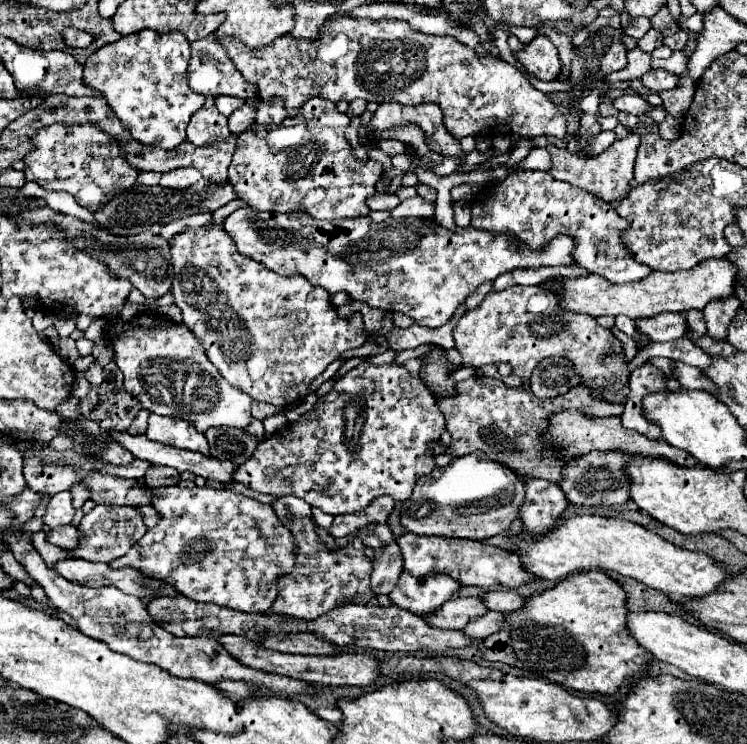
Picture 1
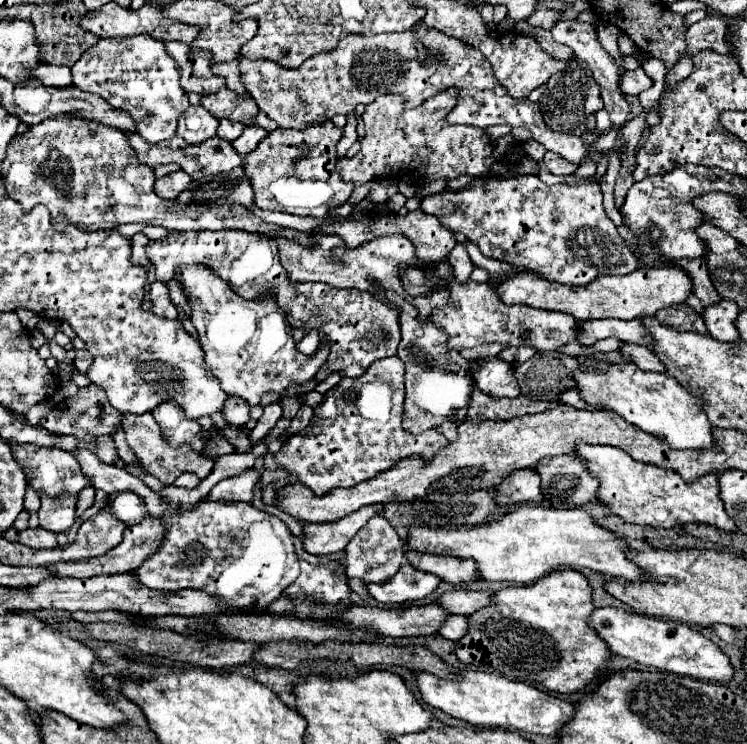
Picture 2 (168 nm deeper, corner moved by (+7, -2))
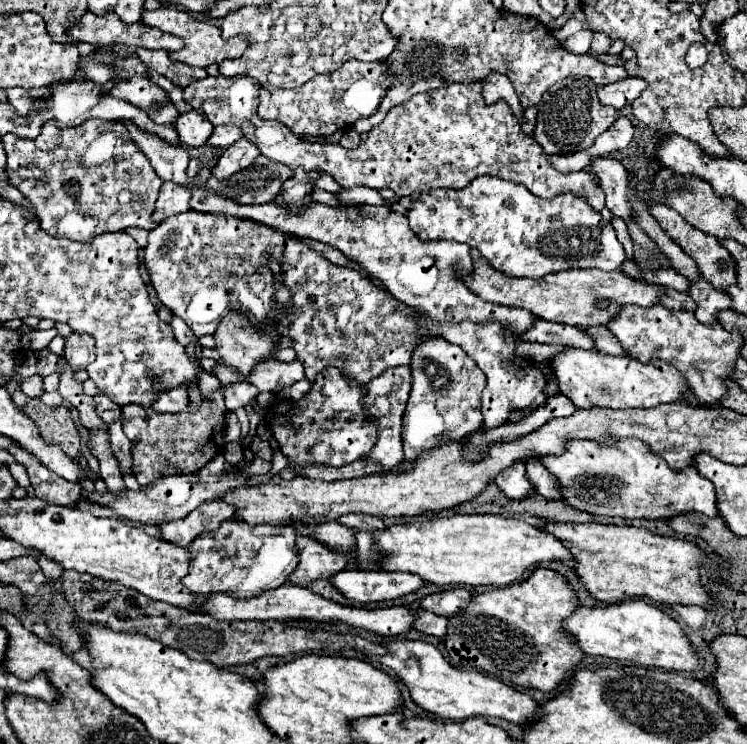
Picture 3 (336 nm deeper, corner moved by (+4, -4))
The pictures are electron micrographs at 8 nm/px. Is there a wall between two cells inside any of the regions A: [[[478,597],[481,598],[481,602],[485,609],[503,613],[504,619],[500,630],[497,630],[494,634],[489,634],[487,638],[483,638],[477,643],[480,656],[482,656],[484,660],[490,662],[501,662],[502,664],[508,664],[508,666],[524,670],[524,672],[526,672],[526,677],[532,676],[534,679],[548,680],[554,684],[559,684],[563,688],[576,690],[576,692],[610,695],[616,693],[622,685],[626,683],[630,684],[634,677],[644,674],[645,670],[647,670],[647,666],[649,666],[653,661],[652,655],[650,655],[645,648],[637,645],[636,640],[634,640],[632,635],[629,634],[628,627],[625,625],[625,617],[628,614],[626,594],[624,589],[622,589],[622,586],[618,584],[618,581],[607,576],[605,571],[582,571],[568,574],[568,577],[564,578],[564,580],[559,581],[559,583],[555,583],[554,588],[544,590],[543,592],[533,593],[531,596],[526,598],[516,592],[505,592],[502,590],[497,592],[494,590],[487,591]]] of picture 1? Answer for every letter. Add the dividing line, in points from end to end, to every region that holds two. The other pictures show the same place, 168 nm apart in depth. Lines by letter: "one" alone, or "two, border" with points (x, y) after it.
A: two, border (525, 598), (518, 609), (503, 613)

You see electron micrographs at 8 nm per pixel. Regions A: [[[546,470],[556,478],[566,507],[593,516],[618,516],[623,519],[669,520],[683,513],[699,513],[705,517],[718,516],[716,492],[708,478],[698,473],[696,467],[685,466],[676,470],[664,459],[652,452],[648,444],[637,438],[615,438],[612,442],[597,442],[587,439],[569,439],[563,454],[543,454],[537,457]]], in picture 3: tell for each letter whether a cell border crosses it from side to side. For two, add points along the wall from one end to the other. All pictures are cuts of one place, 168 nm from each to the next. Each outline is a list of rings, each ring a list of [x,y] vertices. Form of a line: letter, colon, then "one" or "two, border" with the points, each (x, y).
A: one

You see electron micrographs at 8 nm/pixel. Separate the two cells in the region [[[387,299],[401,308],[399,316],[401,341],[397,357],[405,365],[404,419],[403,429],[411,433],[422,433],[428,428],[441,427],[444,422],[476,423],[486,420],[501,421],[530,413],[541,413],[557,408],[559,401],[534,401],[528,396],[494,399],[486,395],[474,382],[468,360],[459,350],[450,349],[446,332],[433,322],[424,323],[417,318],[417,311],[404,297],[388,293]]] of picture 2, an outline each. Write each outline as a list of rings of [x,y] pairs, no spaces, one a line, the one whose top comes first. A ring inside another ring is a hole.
[[[388,293],[387,299],[401,308],[401,341],[396,355],[403,361],[406,370],[403,429],[411,433],[422,433],[428,428],[441,427],[447,421],[462,423],[467,414],[474,383],[468,360],[459,354],[459,350],[448,347],[445,331],[433,322],[420,321],[416,308],[405,301],[404,297]]]
[[[475,382],[472,385],[471,399],[464,423],[512,419],[524,414],[541,413],[560,405],[559,401],[534,401],[525,395],[494,399],[494,396],[486,395],[486,392],[483,392],[476,385]]]

